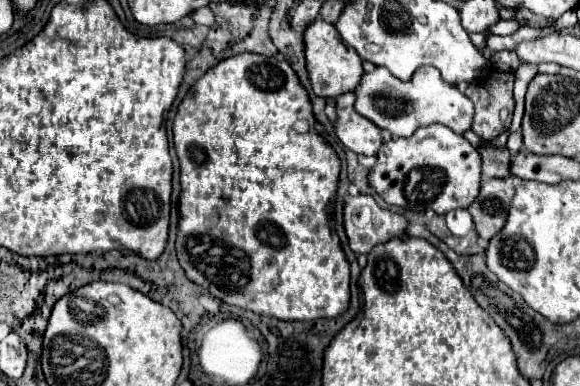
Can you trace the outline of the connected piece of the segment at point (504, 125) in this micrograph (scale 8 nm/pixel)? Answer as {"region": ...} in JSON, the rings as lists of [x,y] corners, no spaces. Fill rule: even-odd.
{"region":[[[491,68],[485,82],[467,86],[465,96],[475,104],[471,130],[477,136],[481,136],[483,140],[495,140],[499,134],[509,130],[515,108],[511,72],[499,72]]]}

